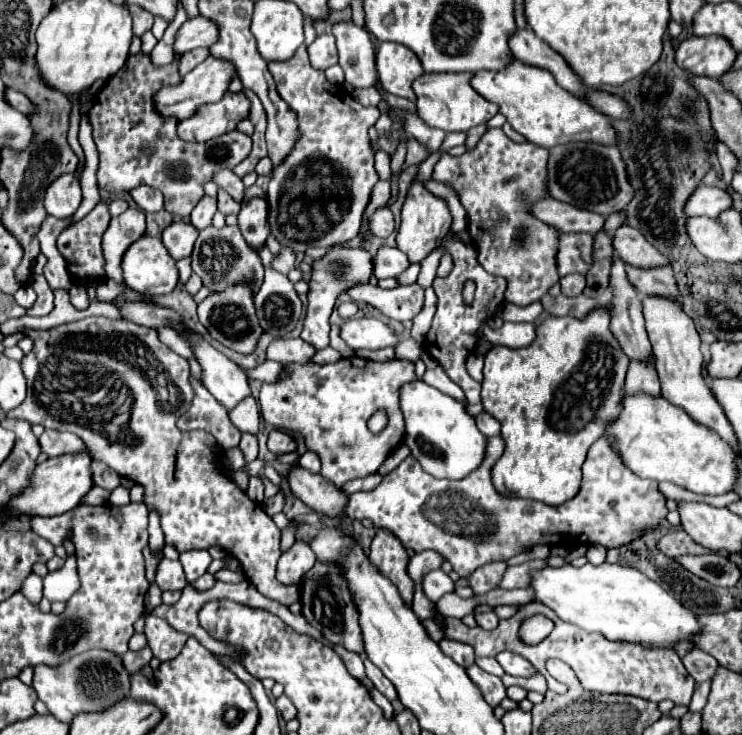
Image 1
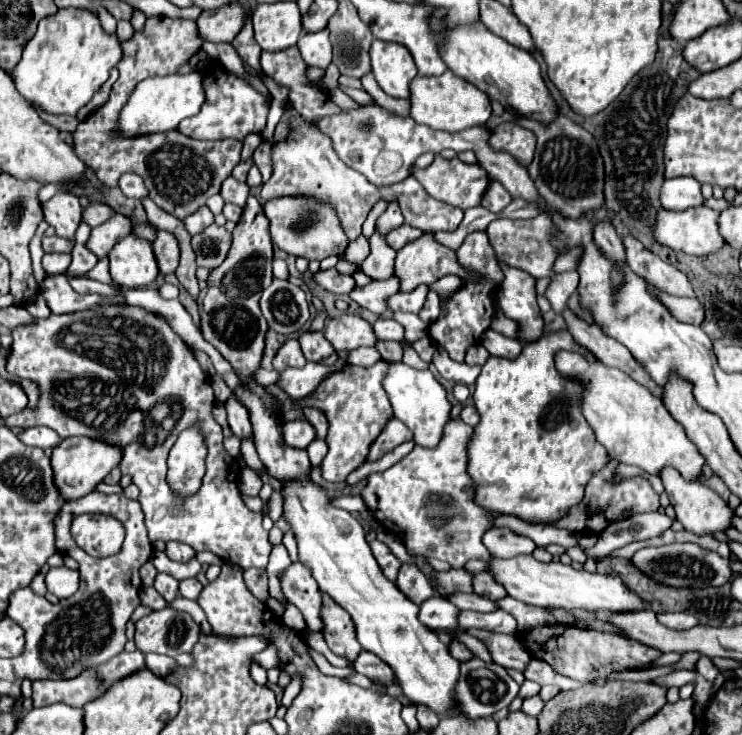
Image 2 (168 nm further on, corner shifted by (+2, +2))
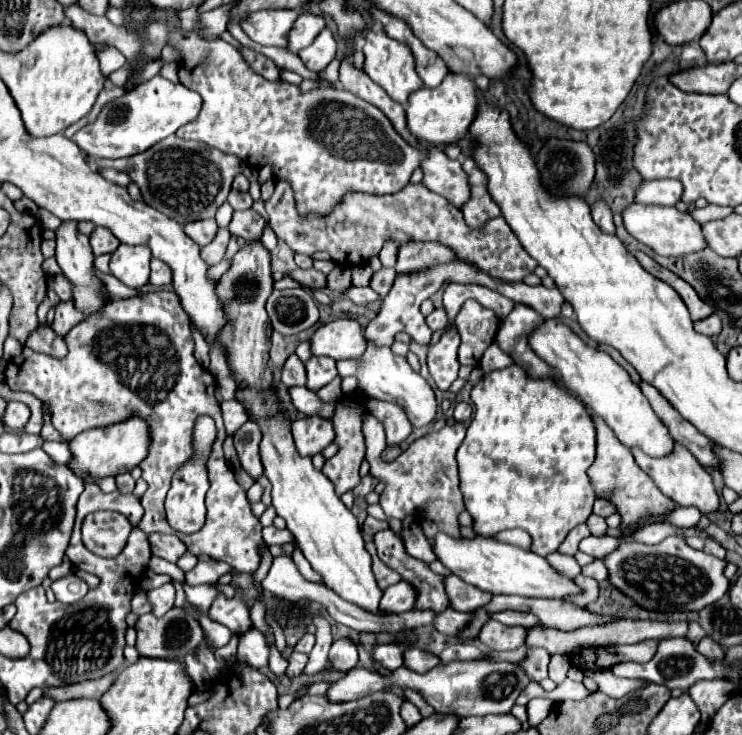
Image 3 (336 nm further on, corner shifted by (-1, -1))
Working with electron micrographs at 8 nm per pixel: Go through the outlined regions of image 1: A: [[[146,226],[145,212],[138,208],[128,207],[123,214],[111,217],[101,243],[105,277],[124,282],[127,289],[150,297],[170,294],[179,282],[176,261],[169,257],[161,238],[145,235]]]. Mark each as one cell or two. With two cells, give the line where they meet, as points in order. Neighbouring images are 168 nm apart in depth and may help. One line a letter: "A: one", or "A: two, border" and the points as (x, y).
A: two, border (144, 235), (132, 241), (123, 252), (120, 262), (123, 281)

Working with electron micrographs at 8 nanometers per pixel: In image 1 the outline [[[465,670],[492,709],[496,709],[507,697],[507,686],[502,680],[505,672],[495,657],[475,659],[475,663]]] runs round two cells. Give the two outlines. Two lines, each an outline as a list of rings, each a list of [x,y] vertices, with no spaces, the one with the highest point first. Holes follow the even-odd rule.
[[[483,657],[479,659],[475,659],[475,664],[485,670],[485,672],[489,672],[492,675],[499,676],[502,679],[504,676],[504,669],[501,668],[500,664],[498,664],[495,657]]]
[[[475,663],[465,669],[470,680],[480,689],[482,697],[492,707],[496,709],[502,700],[507,697],[507,686],[499,676],[485,672]]]

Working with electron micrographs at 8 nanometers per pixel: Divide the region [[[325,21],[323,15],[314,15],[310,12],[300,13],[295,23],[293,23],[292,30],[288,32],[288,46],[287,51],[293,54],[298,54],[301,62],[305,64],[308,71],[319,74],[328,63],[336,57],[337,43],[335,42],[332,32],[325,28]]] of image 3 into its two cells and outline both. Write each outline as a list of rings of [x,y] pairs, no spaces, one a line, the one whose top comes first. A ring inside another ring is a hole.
[[[310,12],[300,13],[293,23],[292,30],[288,32],[287,51],[298,54],[301,49],[309,47],[315,42],[315,37],[319,35],[319,32],[326,27],[325,24],[323,15],[314,15]]]
[[[323,28],[319,35],[315,37],[315,42],[309,47],[301,49],[298,56],[308,71],[319,74],[336,57],[336,49],[337,43],[334,35],[329,29]]]

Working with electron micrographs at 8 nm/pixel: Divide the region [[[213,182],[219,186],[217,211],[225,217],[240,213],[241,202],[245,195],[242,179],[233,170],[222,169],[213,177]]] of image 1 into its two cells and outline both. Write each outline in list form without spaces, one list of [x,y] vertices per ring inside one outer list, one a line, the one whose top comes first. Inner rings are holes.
[[[222,169],[213,177],[213,182],[219,186],[219,189],[225,190],[227,194],[232,196],[233,200],[242,202],[245,195],[245,186],[242,179],[236,175],[233,170]]]
[[[219,189],[217,194],[217,211],[220,211],[223,216],[229,216],[229,214],[238,214],[241,210],[241,202],[233,200],[230,194],[227,194],[225,190]]]

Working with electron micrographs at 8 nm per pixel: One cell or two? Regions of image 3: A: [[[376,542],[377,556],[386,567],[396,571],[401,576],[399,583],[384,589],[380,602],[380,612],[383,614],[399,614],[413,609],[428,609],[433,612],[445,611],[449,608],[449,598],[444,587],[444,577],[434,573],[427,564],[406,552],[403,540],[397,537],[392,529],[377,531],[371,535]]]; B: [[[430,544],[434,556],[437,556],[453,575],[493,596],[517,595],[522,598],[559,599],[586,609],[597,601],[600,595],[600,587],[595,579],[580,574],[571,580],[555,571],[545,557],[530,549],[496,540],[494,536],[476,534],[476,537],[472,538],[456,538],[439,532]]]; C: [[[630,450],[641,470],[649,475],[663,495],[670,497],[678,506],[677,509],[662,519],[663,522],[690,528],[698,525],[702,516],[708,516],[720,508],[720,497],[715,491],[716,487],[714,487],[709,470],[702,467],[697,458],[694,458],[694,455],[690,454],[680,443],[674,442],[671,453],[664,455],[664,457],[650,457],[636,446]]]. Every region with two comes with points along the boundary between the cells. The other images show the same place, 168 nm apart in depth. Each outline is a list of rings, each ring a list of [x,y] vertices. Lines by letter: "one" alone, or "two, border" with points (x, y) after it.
A: two, border (402, 580), (408, 582), (416, 590), (413, 608)
B: two, border (571, 580), (579, 587), (580, 592), (568, 595), (564, 599)
C: two, border (678, 506), (693, 505), (703, 515)

